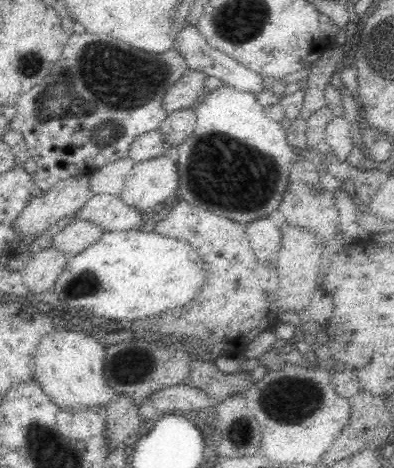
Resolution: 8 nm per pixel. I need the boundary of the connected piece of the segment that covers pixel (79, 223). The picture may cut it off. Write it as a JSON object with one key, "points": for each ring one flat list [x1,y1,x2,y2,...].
{"points":[[75,219,53,237,50,247,71,259,95,243,104,233,105,231,91,223,91,220]]}

